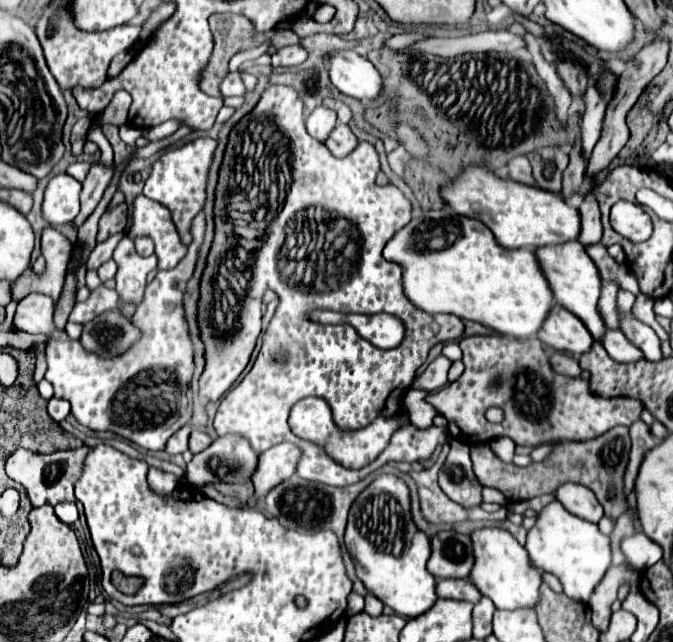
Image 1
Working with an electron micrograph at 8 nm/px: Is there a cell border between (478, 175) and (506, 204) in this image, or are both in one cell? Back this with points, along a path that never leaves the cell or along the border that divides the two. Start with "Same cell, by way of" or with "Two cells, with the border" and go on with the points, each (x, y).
Same cell, by way of (497, 206)

